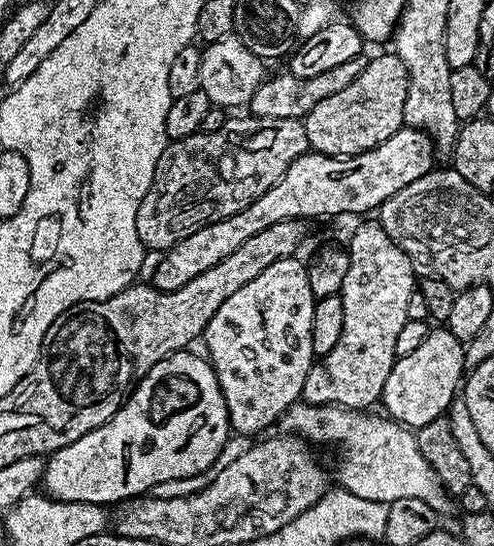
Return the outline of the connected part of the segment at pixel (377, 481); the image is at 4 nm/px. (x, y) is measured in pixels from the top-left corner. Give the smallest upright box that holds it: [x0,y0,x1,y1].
[280,401,452,517]

